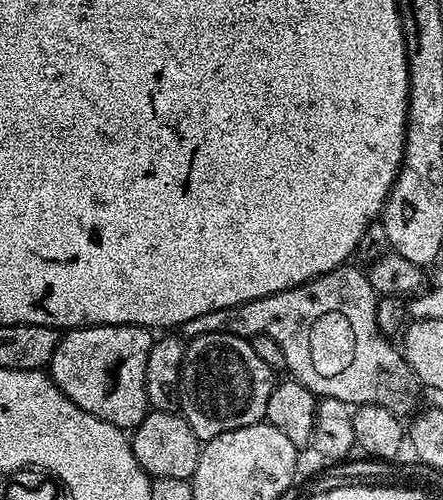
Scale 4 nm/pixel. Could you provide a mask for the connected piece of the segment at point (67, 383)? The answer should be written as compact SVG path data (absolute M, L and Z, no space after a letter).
M82 326L61 337L50 363L54 384L78 408L125 432L135 430L150 412L146 396L146 360L153 335L143 326Z

